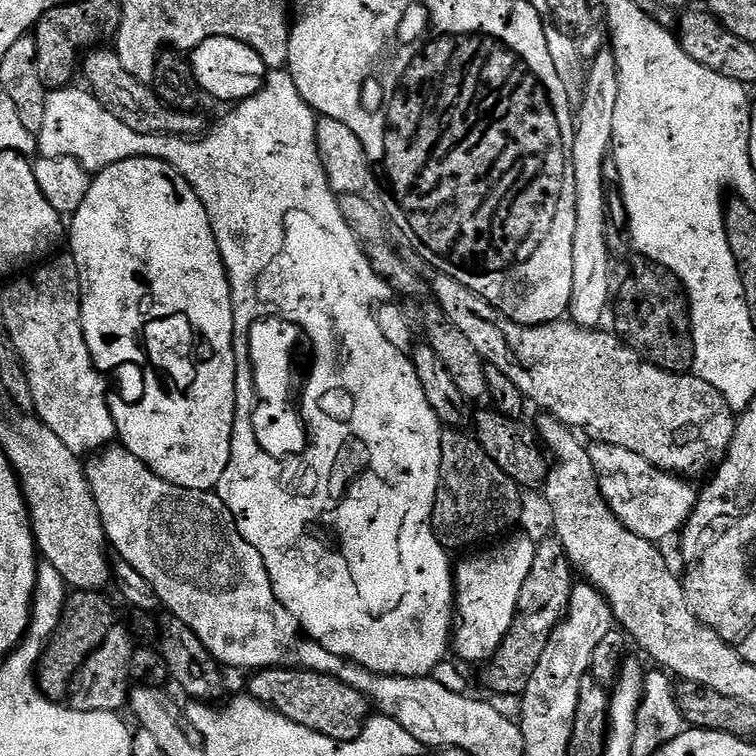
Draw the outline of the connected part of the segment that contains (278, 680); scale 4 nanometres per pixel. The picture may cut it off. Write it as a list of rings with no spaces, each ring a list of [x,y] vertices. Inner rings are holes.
[[[277,666],[256,670],[248,680],[247,695],[282,714],[292,722],[298,722],[310,730],[335,740],[353,740],[360,736],[370,716],[368,699],[354,686],[346,686],[333,676],[310,672],[299,666]]]

